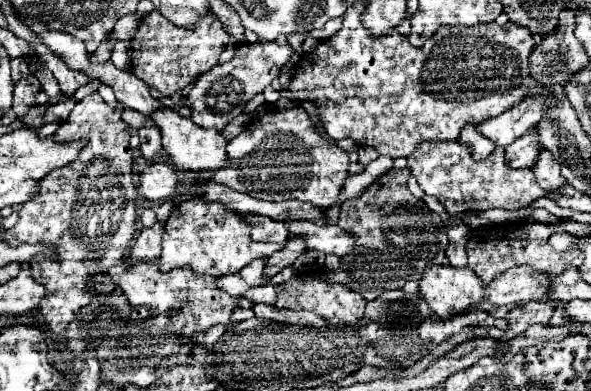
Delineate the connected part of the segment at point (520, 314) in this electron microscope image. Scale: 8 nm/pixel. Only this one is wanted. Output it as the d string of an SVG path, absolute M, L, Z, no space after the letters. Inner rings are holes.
M528 302L508 312L508 330L483 327L465 327L464 329L470 330L470 339L490 337L510 340L522 334L532 324L548 324L552 312L554 312L554 302Z

